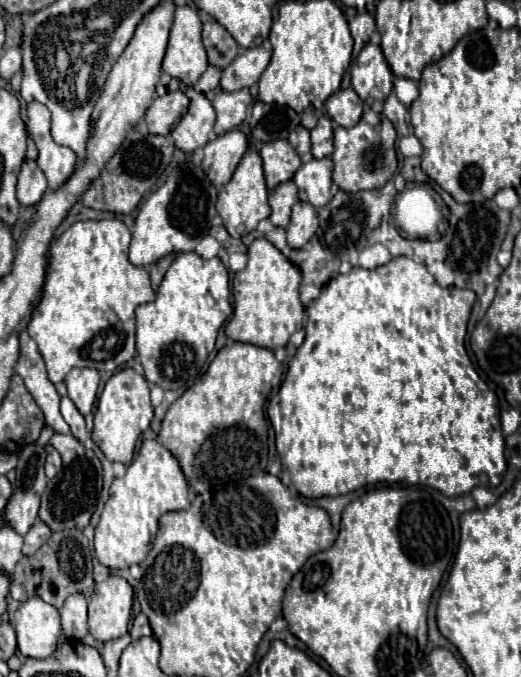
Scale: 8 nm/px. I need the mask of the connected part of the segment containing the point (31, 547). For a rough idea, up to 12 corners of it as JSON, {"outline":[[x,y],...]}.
{"outline":[[38,519],[24,535],[22,553],[34,553],[52,531]]}

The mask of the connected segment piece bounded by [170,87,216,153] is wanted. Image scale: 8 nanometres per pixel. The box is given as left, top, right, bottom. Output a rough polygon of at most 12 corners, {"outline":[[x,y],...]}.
{"outline":[[192,87],[190,107],[170,135],[192,153],[210,141],[212,103]]}

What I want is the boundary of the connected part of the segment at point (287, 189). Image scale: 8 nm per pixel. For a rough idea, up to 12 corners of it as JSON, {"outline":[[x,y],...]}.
{"outline":[[292,181],[280,183],[270,195],[270,221],[286,227],[298,189]]}

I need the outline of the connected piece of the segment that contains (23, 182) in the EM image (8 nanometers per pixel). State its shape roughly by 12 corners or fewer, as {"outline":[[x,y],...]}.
{"outline":[[26,159],[16,185],[24,207],[36,205],[48,191],[36,161]]}

